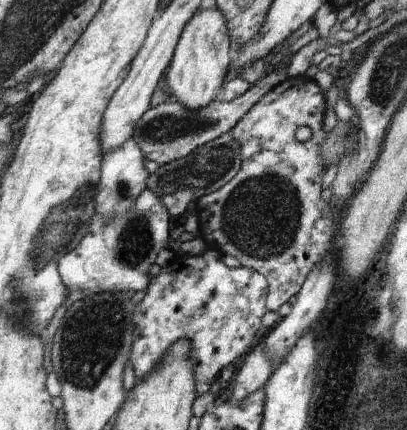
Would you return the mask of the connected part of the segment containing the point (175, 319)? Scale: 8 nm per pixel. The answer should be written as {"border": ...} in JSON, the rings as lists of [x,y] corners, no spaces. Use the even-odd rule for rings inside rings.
{"border":[[[206,247],[202,254],[196,256],[194,261],[184,264],[172,264],[162,266],[157,276],[150,278],[146,289],[146,296],[142,297],[139,304],[135,305],[132,312],[132,324],[134,324],[131,357],[129,364],[134,368],[135,378],[142,380],[164,358],[170,344],[176,340],[190,340],[192,352],[190,352],[190,364],[194,368],[194,382],[196,382],[196,394],[200,396],[214,390],[220,370],[228,364],[236,365],[252,347],[252,340],[258,330],[264,329],[260,323],[262,316],[268,311],[265,305],[268,296],[268,283],[266,278],[258,272],[244,266],[228,268],[220,260],[220,252],[214,248]]]}

